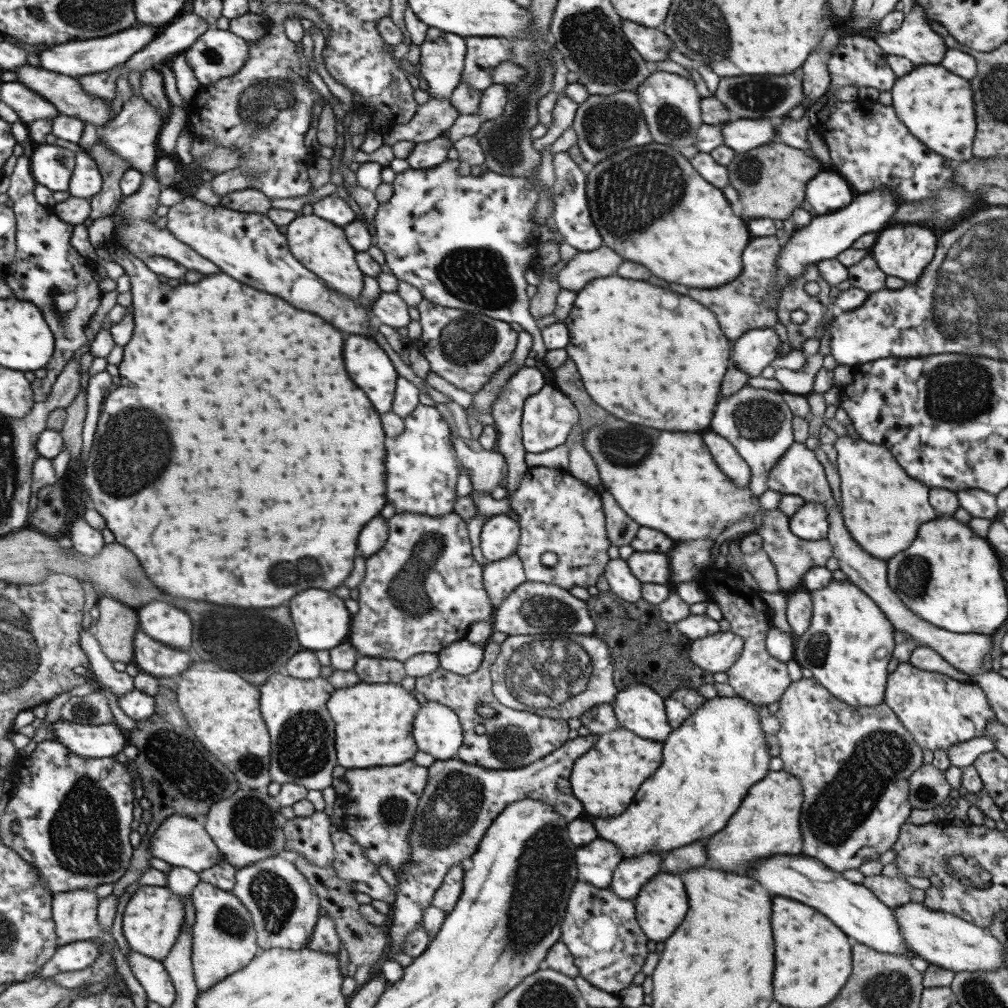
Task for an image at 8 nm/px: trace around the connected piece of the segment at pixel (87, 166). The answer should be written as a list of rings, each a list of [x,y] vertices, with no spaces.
[[[88,151],[76,152],[75,162],[68,192],[72,197],[90,199],[102,188],[101,172]]]

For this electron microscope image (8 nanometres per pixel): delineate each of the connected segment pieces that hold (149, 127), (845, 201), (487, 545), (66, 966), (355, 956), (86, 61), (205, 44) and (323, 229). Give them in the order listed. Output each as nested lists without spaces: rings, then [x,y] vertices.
[[[134,95],[132,100],[128,100],[123,105],[120,114],[100,130],[102,136],[99,137],[98,141],[104,146],[110,147],[117,155],[120,155],[122,162],[130,164],[131,169],[139,170],[143,175],[151,174],[157,162],[157,139],[163,128],[164,121],[165,118],[162,117],[162,114],[156,114],[154,106],[150,106],[143,97]]]
[[[823,169],[812,178],[805,190],[805,201],[818,215],[828,214],[848,206],[856,193],[838,173]]]
[[[502,513],[492,515],[482,525],[480,546],[489,562],[512,557],[517,552],[521,528],[519,522]]]
[[[89,940],[58,946],[54,956],[43,964],[36,977],[48,978],[59,972],[84,970],[99,957],[100,951],[100,946]]]
[[[298,854],[298,858],[293,863],[312,885],[319,896],[322,908],[328,911],[328,916],[335,922],[338,940],[345,944],[350,962],[356,964],[357,967],[374,964],[386,950],[388,940],[386,940],[384,926],[374,926],[360,914],[361,904],[357,900],[358,892],[352,890],[341,878],[338,878],[333,868],[316,866],[306,861],[304,855]]]
[[[168,24],[154,26],[132,26],[130,30],[122,30],[122,34],[110,34],[106,38],[90,38],[90,40],[70,41],[50,45],[48,50],[42,52],[40,62],[44,70],[50,70],[58,74],[78,78],[85,74],[106,72],[116,66],[122,66],[125,62],[139,50],[142,50],[155,36]]]
[[[210,27],[182,52],[199,82],[206,86],[234,76],[249,57],[249,41],[230,29]]]
[[[314,214],[296,217],[286,225],[286,239],[289,249],[310,272],[320,276],[332,290],[338,290],[352,300],[361,295],[365,274],[357,265],[357,253],[344,234],[343,227]]]

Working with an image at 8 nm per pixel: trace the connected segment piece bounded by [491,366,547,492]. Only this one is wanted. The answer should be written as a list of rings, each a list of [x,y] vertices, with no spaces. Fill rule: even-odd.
[[[522,366],[512,378],[509,379],[503,392],[493,402],[491,408],[491,415],[494,417],[495,424],[498,431],[498,443],[496,449],[504,455],[507,462],[507,492],[516,490],[518,488],[520,480],[526,474],[529,463],[527,463],[528,453],[525,451],[522,431],[521,431],[521,418],[523,415],[523,404],[526,398],[536,394],[544,385],[547,384],[545,376],[542,374],[540,369],[535,367]]]

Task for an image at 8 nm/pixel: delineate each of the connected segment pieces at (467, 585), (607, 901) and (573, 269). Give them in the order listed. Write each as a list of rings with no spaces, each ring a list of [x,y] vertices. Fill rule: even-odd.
[[[454,511],[438,516],[428,516],[427,514],[402,513],[394,514],[394,518],[387,520],[389,535],[386,544],[372,556],[366,559],[366,577],[358,587],[359,608],[357,614],[352,615],[352,630],[350,630],[350,644],[359,656],[392,658],[400,662],[406,662],[413,655],[421,653],[439,654],[454,642],[466,639],[469,628],[476,622],[489,621],[495,608],[490,604],[490,598],[486,594],[483,586],[483,567],[474,559],[472,555],[472,544],[468,537],[467,523],[461,516]]]
[[[586,881],[575,882],[562,921],[561,941],[572,953],[575,965],[579,968],[579,975],[608,994],[616,994],[628,988],[642,970],[642,965],[649,954],[646,947],[649,938],[643,933],[635,916],[635,901],[622,900],[610,886],[601,889]]]
[[[603,244],[590,252],[579,252],[558,273],[557,281],[562,289],[577,293],[591,280],[614,274],[620,264],[622,256]]]

